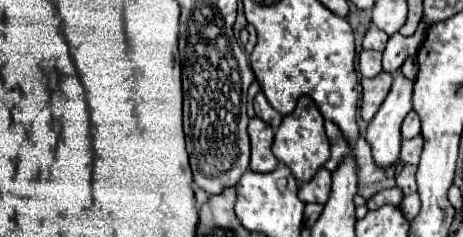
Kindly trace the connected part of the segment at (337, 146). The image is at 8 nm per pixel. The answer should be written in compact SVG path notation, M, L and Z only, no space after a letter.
M326 120L326 136L330 140L330 152L332 152L332 156L330 156L330 160L324 166L332 172L342 162L342 158L346 156L346 152L350 150L350 146L348 146L346 138L342 136L340 128L334 122L330 122L330 120Z

